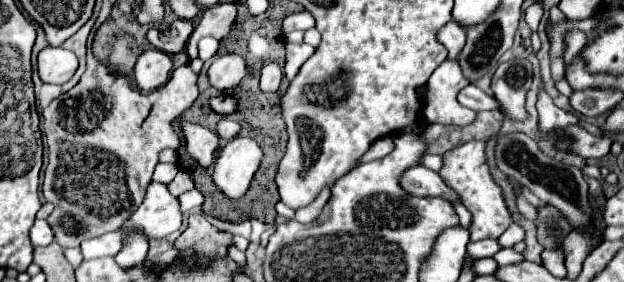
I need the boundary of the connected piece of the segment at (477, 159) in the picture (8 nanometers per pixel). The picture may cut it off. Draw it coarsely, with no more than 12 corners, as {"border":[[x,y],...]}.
{"border":[[483,140],[445,152],[443,176],[471,212],[471,242],[511,224]]}

